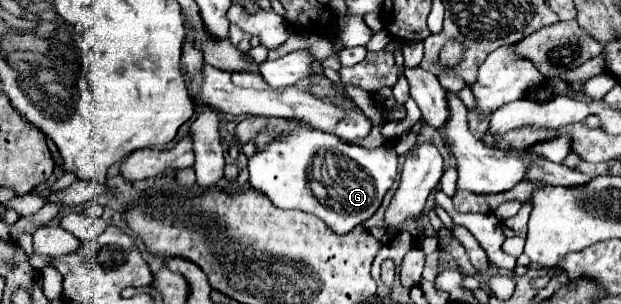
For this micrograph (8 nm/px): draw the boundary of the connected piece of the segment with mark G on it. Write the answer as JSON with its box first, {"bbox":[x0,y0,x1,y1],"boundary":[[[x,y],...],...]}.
{"bbox":[248,127,398,235],"boundary":[[[296,127],[290,133],[280,133],[278,137],[274,137],[274,141],[266,145],[266,149],[256,151],[248,159],[250,185],[254,189],[260,189],[264,195],[268,195],[270,201],[280,209],[298,209],[320,217],[338,235],[352,231],[356,225],[364,223],[376,213],[394,177],[397,177],[397,170],[398,155],[390,143],[378,149],[364,149],[344,143],[332,133],[316,131],[310,127]]]}

